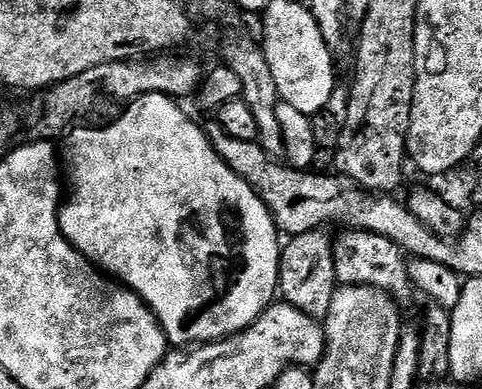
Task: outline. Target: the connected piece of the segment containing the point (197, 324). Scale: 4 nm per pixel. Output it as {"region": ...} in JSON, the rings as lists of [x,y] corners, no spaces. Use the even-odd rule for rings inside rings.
{"region":[[[141,95],[138,99],[132,100],[128,104],[129,107],[117,120],[114,121],[110,127],[81,127],[77,125],[72,128],[64,136],[63,142],[65,142],[65,151],[63,147],[63,175],[67,180],[67,194],[64,196],[61,204],[61,209],[58,211],[59,225],[61,226],[61,232],[63,237],[67,237],[67,241],[73,248],[75,248],[80,255],[85,256],[94,267],[100,269],[104,274],[112,277],[116,282],[126,286],[129,290],[134,291],[142,301],[153,310],[153,316],[161,323],[161,328],[165,330],[165,338],[174,348],[185,349],[190,345],[200,345],[203,343],[218,343],[221,339],[229,339],[232,335],[239,334],[243,329],[255,322],[260,315],[269,308],[270,303],[274,302],[275,296],[279,291],[279,284],[277,281],[277,274],[281,268],[280,254],[274,253],[273,255],[269,251],[261,251],[257,255],[257,207],[259,211],[259,200],[255,192],[251,189],[251,185],[247,185],[247,181],[243,181],[238,175],[228,167],[223,161],[223,157],[219,157],[219,153],[215,153],[215,149],[211,145],[211,141],[203,130],[202,124],[196,123],[195,120],[189,119],[189,115],[184,111],[182,104],[178,100],[171,99],[167,95]]]}

